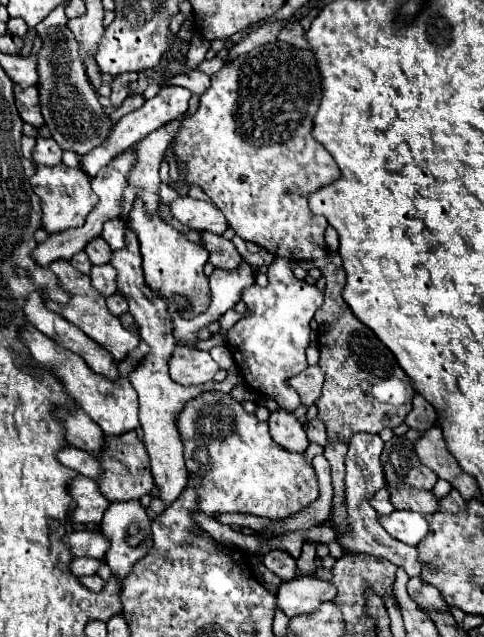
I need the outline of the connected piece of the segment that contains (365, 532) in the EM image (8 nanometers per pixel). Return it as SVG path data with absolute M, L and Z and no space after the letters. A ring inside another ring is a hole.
M360 432L350 440L348 454L346 454L346 502L348 502L348 522L350 522L350 536L344 536L340 540L344 550L354 550L362 554L372 554L376 558L390 560L396 566L402 566L408 576L420 576L422 564L418 564L418 550L414 546L402 544L394 540L376 520L376 510L370 508L370 496L378 492L386 482L382 476L382 466L380 466L380 454L382 454L384 442L380 436L370 436L366 432Z

